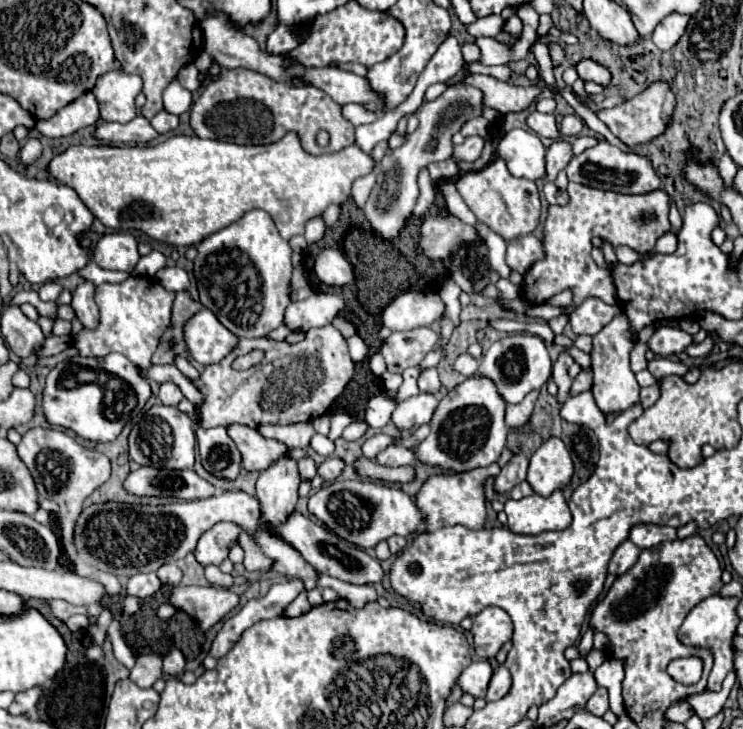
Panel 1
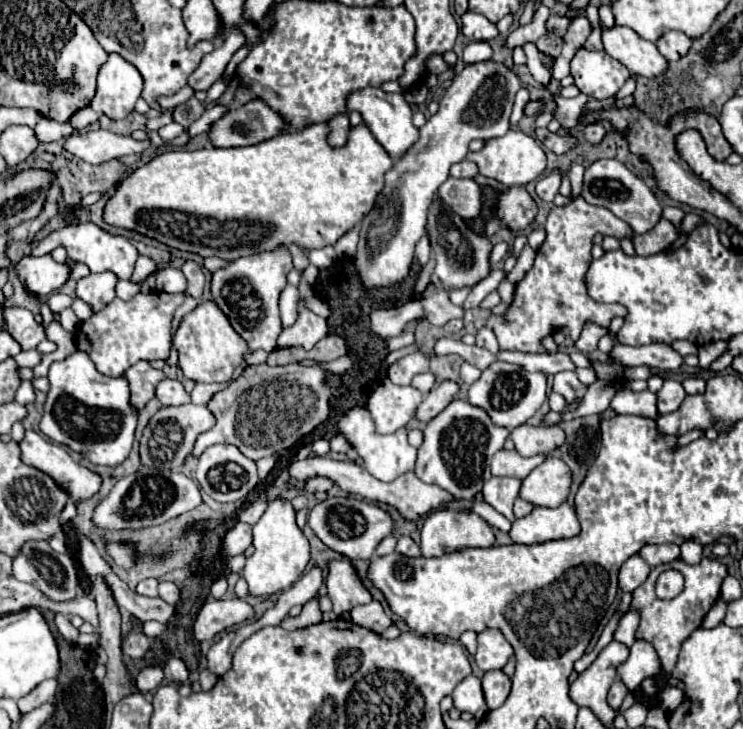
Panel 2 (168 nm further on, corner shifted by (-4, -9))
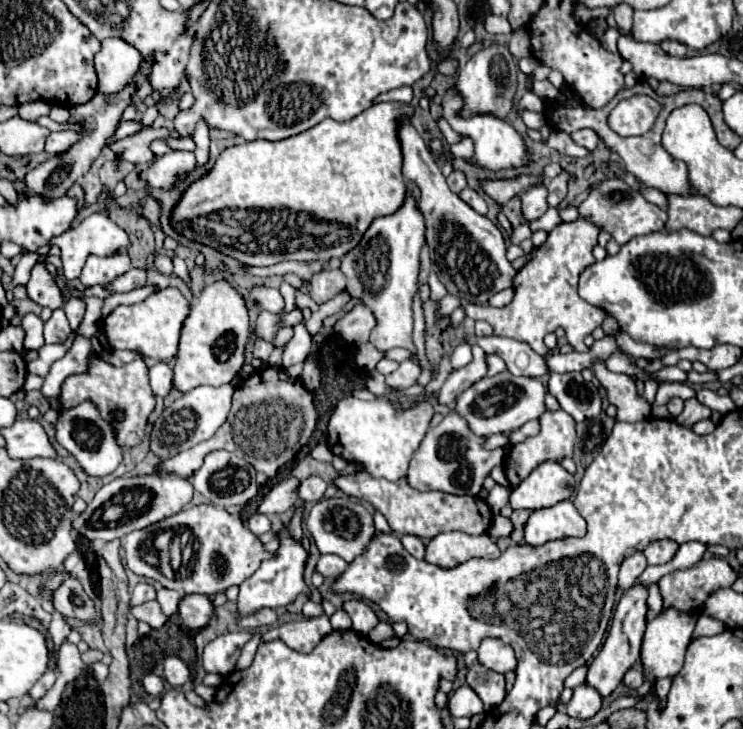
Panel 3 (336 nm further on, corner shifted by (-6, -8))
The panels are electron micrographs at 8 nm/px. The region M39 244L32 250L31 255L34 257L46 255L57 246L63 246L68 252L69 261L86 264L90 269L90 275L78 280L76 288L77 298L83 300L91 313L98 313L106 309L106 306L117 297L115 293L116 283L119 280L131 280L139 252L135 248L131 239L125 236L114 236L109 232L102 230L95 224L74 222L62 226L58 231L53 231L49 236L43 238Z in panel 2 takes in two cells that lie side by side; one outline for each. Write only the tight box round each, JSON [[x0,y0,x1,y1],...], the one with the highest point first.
[[31,222,139,280],[77,272,119,314]]

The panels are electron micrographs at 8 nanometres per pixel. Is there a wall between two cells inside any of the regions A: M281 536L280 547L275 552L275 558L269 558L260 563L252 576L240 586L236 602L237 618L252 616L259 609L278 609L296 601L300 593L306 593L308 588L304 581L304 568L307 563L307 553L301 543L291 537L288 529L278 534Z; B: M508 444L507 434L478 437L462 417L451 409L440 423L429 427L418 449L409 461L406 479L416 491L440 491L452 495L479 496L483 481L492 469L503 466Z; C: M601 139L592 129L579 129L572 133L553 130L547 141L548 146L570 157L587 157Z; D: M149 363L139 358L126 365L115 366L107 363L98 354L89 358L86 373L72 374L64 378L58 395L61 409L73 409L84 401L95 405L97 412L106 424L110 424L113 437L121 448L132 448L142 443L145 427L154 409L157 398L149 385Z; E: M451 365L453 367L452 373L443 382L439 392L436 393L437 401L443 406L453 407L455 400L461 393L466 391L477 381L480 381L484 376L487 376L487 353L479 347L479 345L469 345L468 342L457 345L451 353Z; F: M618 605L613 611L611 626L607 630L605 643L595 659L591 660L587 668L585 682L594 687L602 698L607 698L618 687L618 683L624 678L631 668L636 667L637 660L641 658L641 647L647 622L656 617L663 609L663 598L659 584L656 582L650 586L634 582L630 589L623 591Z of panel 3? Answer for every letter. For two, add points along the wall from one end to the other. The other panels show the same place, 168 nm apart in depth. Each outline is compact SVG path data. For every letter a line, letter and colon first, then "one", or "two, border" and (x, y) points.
A: one
B: two, border (485, 437), (482, 444), (485, 448), (504, 448)
C: two, border (569, 133), (569, 136), (578, 145), (591, 151)
D: one
E: two, border (471, 346), (471, 359), (464, 366), (453, 370)
F: two, border (648, 586), (646, 599), (648, 607), (647, 621)

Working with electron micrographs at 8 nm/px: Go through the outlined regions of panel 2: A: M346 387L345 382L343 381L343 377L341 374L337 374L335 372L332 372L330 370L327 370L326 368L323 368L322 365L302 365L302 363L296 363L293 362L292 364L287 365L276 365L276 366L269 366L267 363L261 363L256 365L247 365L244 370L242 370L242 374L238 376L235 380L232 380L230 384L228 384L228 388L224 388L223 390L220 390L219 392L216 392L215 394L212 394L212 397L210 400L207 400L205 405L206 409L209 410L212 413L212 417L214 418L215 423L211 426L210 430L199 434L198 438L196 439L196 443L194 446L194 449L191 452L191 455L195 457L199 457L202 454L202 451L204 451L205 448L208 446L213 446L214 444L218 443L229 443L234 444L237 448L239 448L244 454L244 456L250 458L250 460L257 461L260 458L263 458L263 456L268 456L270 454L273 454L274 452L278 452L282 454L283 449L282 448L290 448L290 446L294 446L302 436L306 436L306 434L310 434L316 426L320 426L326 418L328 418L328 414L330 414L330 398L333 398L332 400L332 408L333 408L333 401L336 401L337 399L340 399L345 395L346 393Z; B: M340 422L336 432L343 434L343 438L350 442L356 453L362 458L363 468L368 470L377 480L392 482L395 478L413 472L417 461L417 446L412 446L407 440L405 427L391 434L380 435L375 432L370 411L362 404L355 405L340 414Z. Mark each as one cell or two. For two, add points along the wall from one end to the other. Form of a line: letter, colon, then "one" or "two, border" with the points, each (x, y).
A: one
B: one

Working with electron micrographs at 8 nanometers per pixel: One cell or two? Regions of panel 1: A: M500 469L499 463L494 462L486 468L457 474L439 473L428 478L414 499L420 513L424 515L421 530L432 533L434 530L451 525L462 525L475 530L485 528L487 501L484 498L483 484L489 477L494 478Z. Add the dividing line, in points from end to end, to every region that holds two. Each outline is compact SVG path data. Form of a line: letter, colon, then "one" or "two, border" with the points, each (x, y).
A: one

